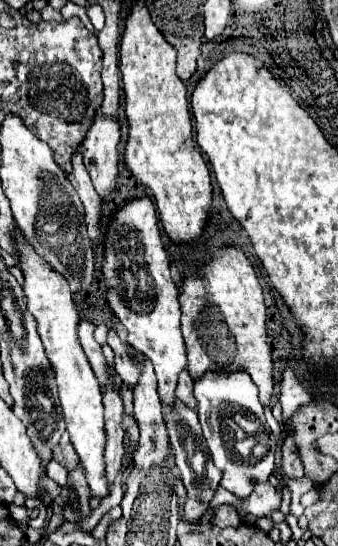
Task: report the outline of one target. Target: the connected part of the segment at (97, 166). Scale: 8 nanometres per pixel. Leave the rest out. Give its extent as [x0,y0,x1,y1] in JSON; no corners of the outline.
[81,114,121,198]

